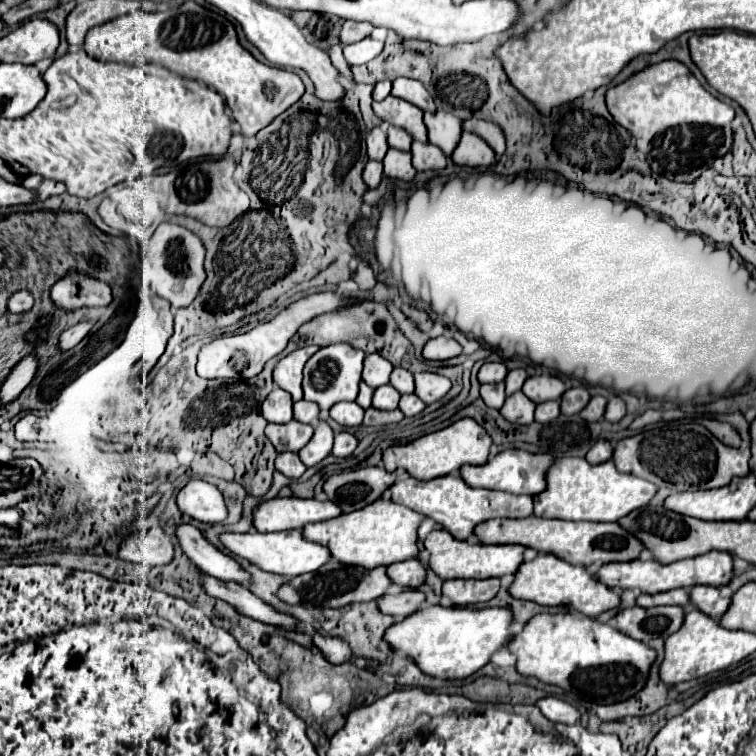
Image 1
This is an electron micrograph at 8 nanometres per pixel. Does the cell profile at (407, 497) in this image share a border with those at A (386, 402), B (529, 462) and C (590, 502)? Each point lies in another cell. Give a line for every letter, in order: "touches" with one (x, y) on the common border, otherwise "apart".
A: apart
B: touches (493, 489)
C: touches (533, 505)

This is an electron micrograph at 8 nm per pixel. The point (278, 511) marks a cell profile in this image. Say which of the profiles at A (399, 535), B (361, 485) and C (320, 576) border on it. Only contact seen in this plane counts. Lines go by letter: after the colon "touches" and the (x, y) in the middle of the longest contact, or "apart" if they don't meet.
A: touches (321, 521)
B: touches (337, 504)
C: apart

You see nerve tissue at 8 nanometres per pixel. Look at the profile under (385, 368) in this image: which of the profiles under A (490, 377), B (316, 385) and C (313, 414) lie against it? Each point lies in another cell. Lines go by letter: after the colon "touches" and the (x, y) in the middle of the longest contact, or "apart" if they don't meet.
A: apart
B: touches (362, 367)
C: apart

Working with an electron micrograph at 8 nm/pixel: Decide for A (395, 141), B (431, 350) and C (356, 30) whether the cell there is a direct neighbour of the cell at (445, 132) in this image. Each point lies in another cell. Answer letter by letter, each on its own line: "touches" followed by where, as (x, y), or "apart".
A: apart
B: apart
C: apart

